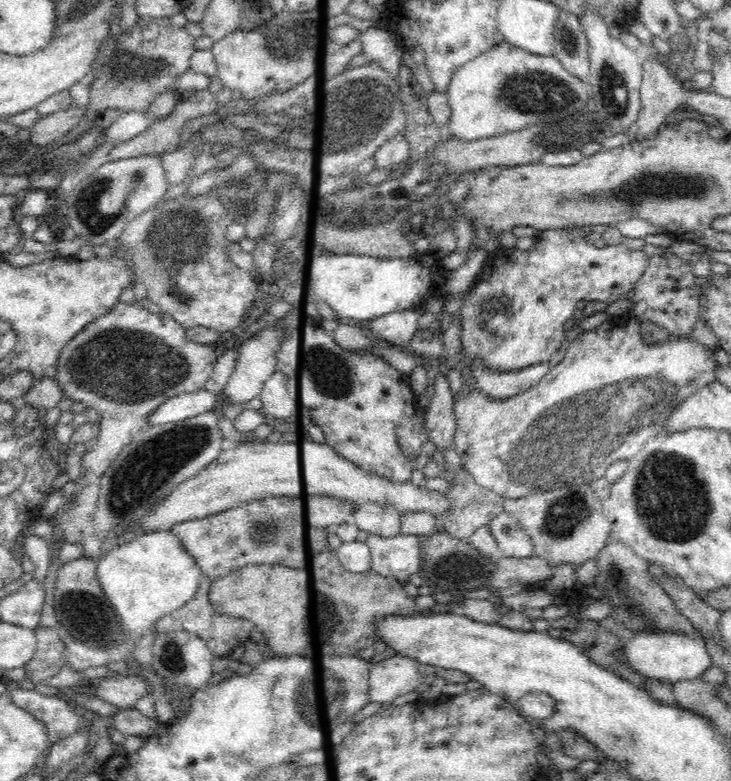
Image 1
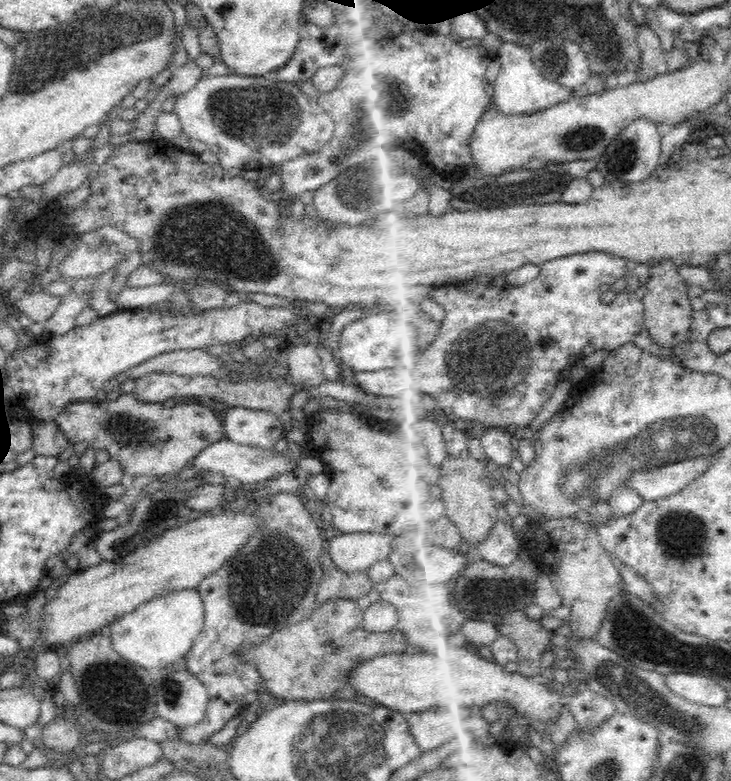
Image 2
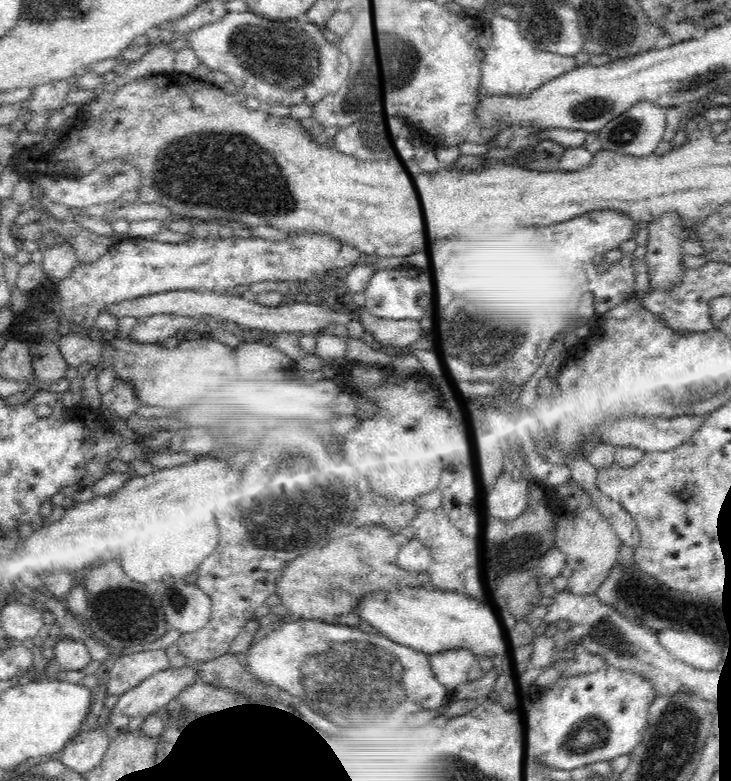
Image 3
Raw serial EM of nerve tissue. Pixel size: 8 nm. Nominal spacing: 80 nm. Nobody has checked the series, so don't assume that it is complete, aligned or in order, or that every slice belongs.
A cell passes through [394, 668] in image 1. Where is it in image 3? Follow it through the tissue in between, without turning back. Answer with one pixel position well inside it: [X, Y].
[451, 668]

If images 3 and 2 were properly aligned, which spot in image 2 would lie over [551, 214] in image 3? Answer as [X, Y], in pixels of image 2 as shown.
[558, 245]

